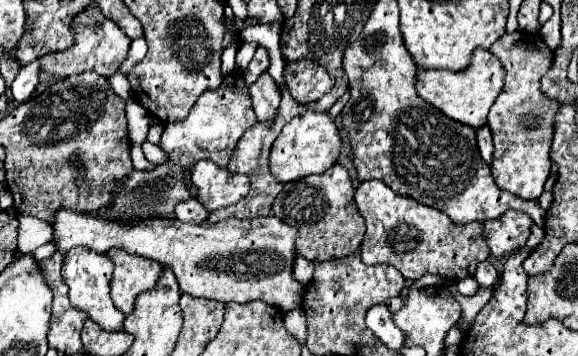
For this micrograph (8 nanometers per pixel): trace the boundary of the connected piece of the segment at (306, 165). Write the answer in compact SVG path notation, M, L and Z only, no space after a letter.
M306 111L304 117L298 115L292 121L288 121L282 129L282 133L276 137L272 149L270 149L270 169L272 175L280 181L296 181L302 179L304 175L312 173L322 173L330 165L336 163L340 155L340 135L338 127L334 121L328 117L328 113L316 113L316 111Z

